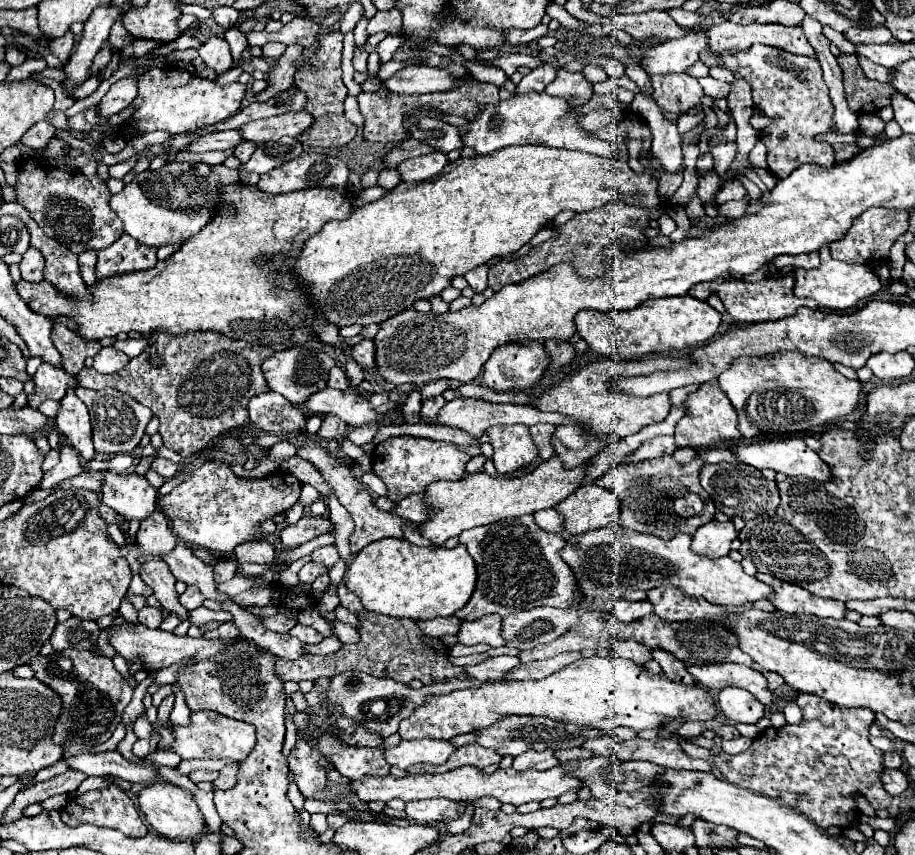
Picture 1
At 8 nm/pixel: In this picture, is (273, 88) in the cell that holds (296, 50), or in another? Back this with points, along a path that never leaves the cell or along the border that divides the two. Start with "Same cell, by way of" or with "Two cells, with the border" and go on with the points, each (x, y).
Same cell, by way of (283, 70)

